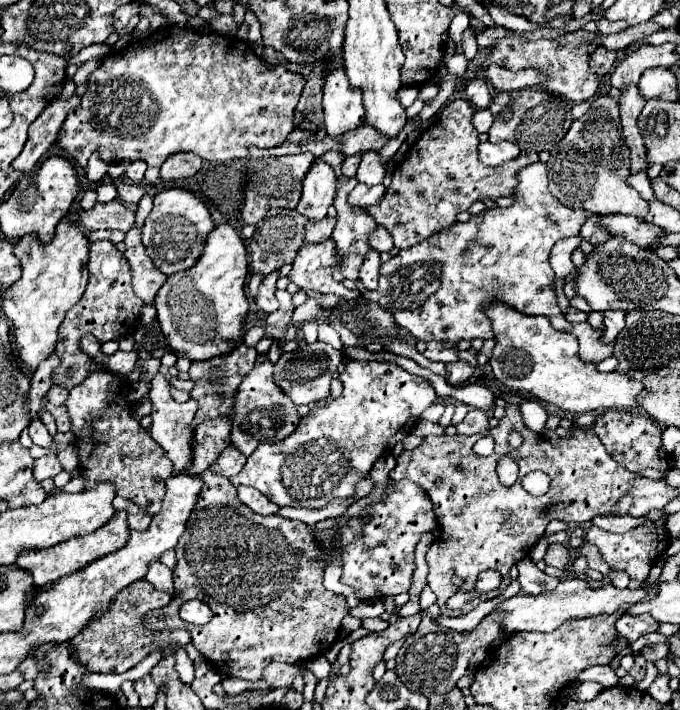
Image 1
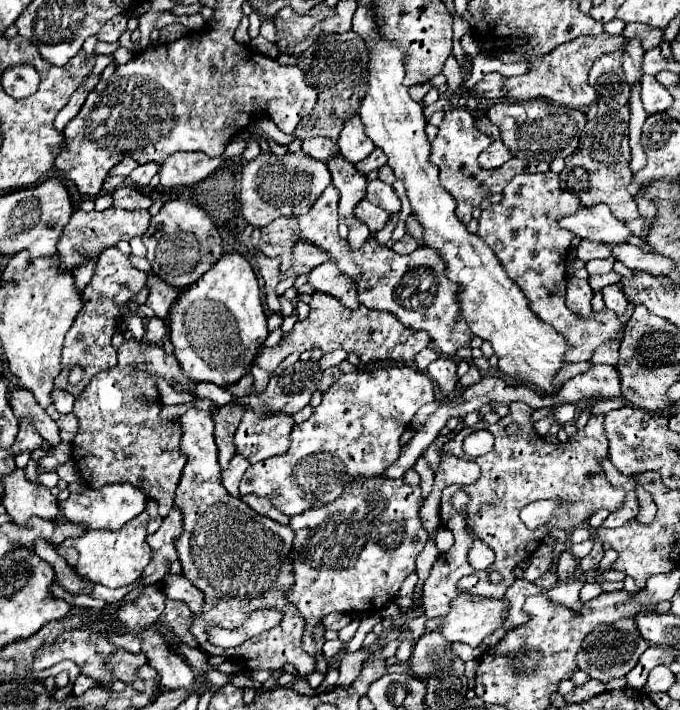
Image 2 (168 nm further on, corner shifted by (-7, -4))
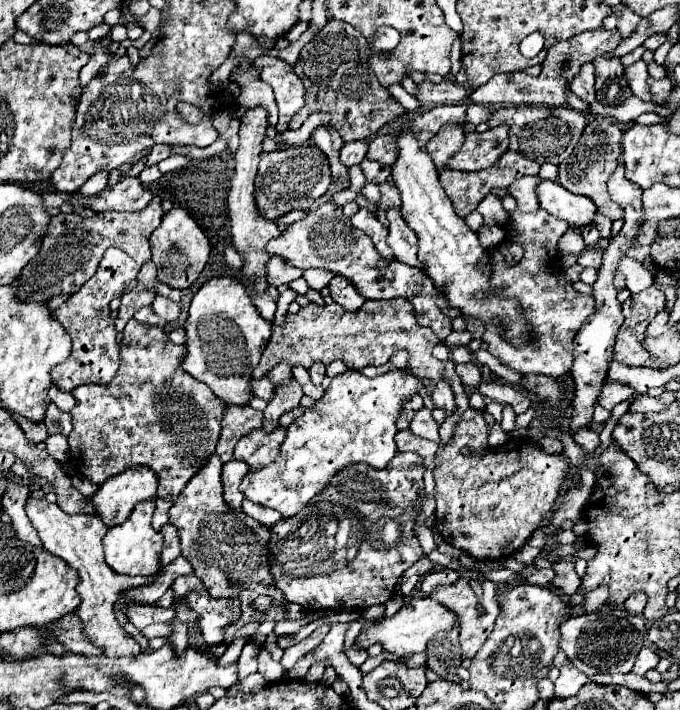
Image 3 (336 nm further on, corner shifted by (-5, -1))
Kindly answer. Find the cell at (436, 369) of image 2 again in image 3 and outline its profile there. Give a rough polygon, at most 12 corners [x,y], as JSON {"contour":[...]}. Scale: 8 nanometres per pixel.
{"contour":[[439,380],[431,394],[437,408],[455,410],[449,380]]}

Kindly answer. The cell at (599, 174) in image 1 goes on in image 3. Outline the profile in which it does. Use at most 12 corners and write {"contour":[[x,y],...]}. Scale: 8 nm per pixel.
{"contour":[[595,116],[573,154],[559,184],[591,198],[611,220],[623,208],[607,180],[621,164],[625,128]]}

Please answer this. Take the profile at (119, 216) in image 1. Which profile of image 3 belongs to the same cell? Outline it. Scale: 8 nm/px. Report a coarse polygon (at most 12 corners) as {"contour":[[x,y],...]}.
{"contour":[[155,196],[141,212],[53,216],[17,296],[73,294],[109,246],[151,258]]}

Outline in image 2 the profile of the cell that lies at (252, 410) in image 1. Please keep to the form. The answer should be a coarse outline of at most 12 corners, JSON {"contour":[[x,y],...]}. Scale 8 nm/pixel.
{"contour":[[247,407],[235,433],[249,463],[283,455],[291,415]]}

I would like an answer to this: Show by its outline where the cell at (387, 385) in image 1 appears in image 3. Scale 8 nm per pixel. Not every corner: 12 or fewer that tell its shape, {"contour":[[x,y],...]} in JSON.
{"contour":[[345,370],[241,492],[285,518],[347,464],[385,468],[409,370]]}

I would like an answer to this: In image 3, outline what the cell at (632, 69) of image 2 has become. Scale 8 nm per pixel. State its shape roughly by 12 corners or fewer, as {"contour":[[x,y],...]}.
{"contour":[[617,6],[621,38],[635,32],[641,18],[625,6]]}

